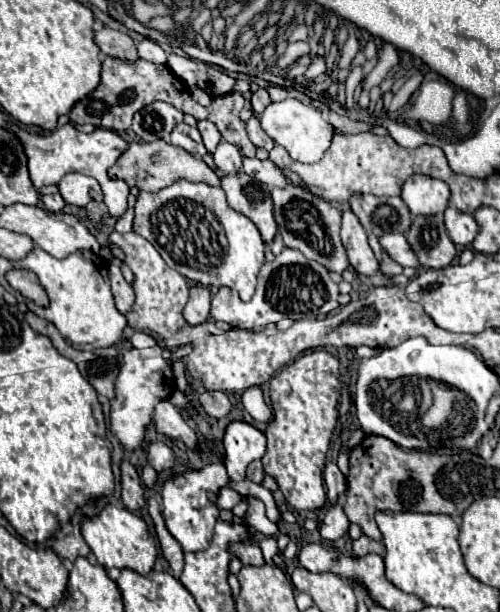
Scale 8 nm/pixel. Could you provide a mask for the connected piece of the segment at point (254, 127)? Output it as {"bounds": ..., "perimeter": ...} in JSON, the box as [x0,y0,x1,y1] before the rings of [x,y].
{"bounds":[248,117,274,151],"perimeter":[[[252,117],[252,119],[248,121],[248,135],[250,135],[250,141],[252,141],[256,147],[264,147],[264,149],[268,149],[268,151],[274,147],[274,139],[268,137],[268,135],[262,131],[258,117]]]}

